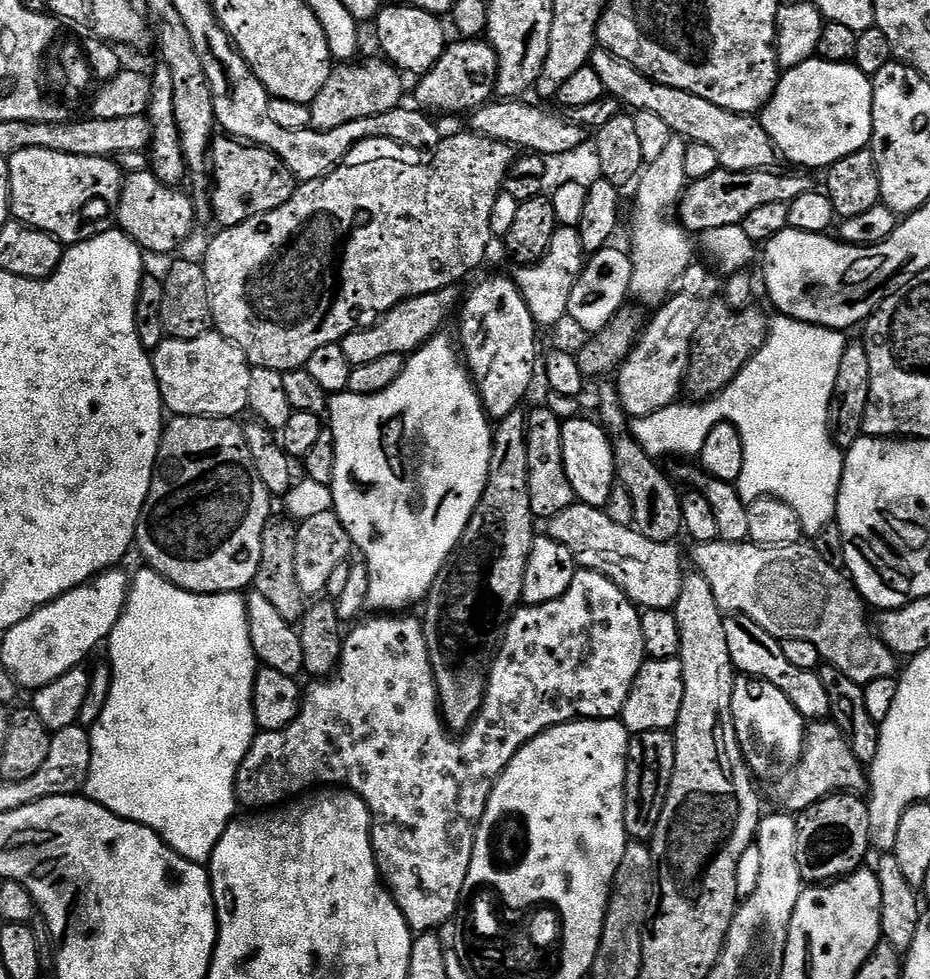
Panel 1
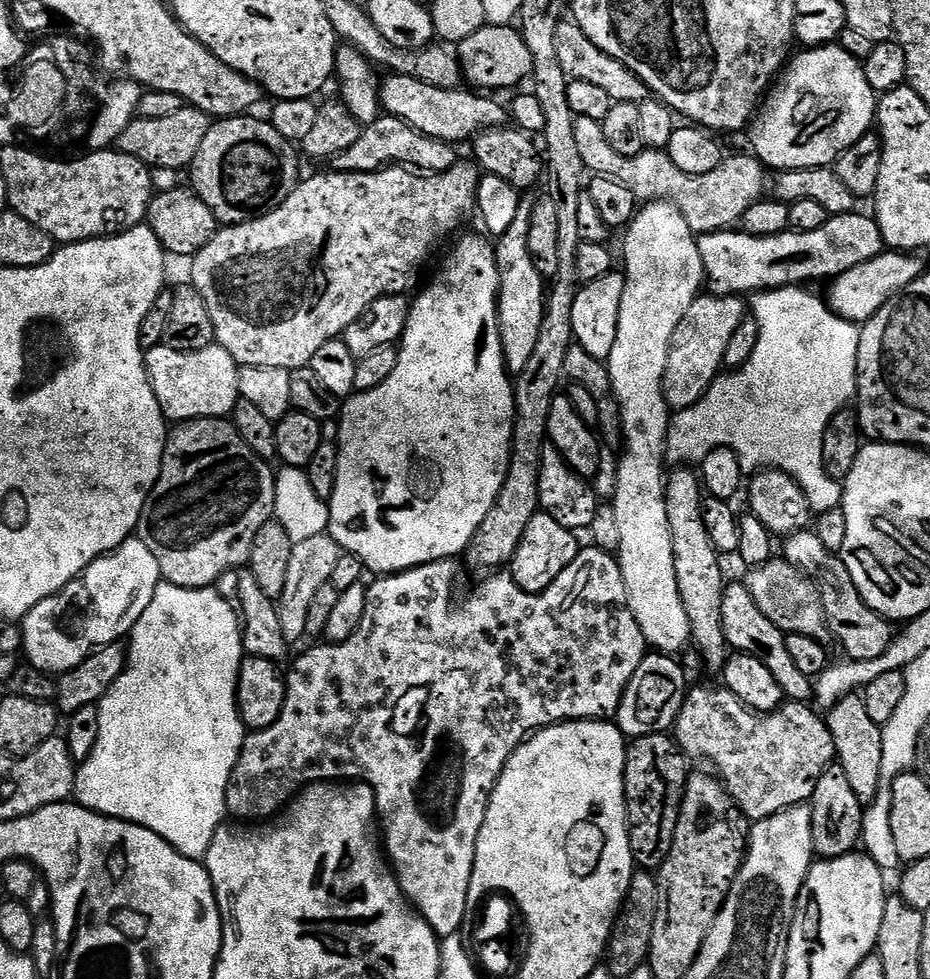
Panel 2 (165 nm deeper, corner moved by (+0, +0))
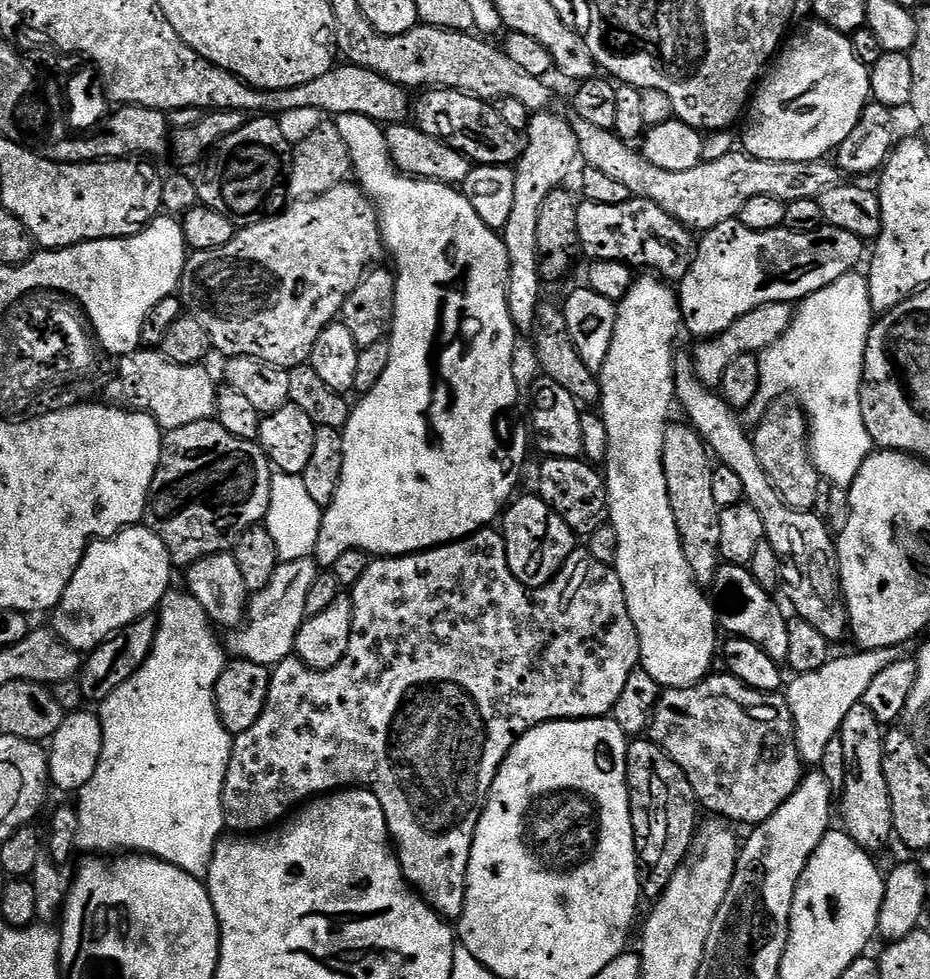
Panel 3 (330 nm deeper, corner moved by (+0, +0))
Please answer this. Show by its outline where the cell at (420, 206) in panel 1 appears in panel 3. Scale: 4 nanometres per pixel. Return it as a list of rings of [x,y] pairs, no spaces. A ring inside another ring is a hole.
[[[345,182],[334,186],[334,190],[326,190],[326,194],[321,196],[289,203],[284,211],[279,212],[277,216],[272,216],[269,220],[241,227],[236,236],[230,238],[226,246],[218,246],[218,250],[192,252],[184,264],[184,273],[178,277],[178,295],[187,315],[198,318],[198,322],[202,322],[206,334],[210,334],[213,349],[217,353],[221,352],[224,358],[249,356],[265,360],[279,368],[290,369],[305,363],[311,357],[314,342],[318,342],[318,334],[322,334],[322,330],[326,330],[326,326],[333,323],[343,313],[346,298],[354,294],[354,290],[364,281],[369,269],[377,262],[383,261],[380,259],[385,259],[385,256],[384,235],[380,233],[380,218],[376,205],[369,200],[363,188],[355,183]]]

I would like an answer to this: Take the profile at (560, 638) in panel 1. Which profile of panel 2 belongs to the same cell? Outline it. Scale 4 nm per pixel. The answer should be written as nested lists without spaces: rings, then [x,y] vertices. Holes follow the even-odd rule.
[[[595,546],[581,547],[580,552],[574,558],[574,562],[570,562],[570,566],[566,566],[566,570],[562,570],[562,574],[558,574],[558,578],[553,584],[541,593],[522,590],[516,585],[516,579],[512,577],[511,571],[500,570],[495,574],[485,575],[483,579],[481,579],[484,581],[482,581],[468,597],[464,597],[463,594],[456,589],[456,579],[460,576],[460,568],[456,563],[457,561],[452,558],[435,560],[429,564],[419,564],[416,568],[408,568],[404,572],[384,574],[379,578],[373,579],[376,581],[374,581],[373,584],[369,583],[367,585],[366,610],[362,610],[362,626],[358,626],[358,630],[354,630],[354,634],[350,634],[350,638],[346,638],[346,642],[342,642],[341,644],[321,643],[321,648],[312,648],[305,656],[300,656],[296,661],[294,661],[295,659],[291,661],[291,664],[293,663],[292,669],[287,669],[286,672],[286,679],[288,681],[286,702],[282,706],[282,714],[278,714],[278,722],[274,722],[274,726],[270,726],[261,732],[253,732],[245,735],[240,757],[234,766],[232,777],[228,783],[228,789],[226,790],[226,812],[229,817],[235,818],[240,822],[264,822],[269,818],[275,817],[297,793],[307,788],[310,784],[319,784],[321,782],[352,782],[355,780],[369,784],[370,787],[376,791],[378,824],[382,829],[382,840],[386,845],[386,856],[393,867],[396,880],[399,882],[400,888],[404,889],[404,896],[414,905],[416,911],[423,916],[424,921],[432,927],[433,932],[440,938],[455,936],[465,927],[466,913],[468,911],[468,887],[472,881],[472,867],[474,866],[474,854],[476,853],[478,834],[482,830],[482,822],[486,818],[488,799],[491,798],[492,792],[496,788],[496,783],[500,781],[500,776],[504,773],[506,762],[514,754],[516,747],[519,746],[519,744],[525,743],[537,730],[549,727],[553,724],[562,724],[569,720],[608,720],[609,718],[615,717],[616,711],[620,709],[622,694],[626,690],[630,678],[634,678],[634,670],[638,670],[642,658],[650,648],[648,639],[642,634],[642,630],[638,626],[638,622],[630,610],[628,591],[626,590],[626,582],[622,578],[620,561],[611,552],[604,552]]]

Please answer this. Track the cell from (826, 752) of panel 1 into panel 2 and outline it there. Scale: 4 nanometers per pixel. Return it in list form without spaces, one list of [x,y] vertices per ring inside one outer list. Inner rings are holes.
[[[692,686],[689,687],[688,695],[684,697],[684,705],[676,719],[674,739],[679,744],[680,751],[688,757],[689,761],[705,760],[706,763],[713,764],[716,767],[714,769],[715,775],[723,780],[728,793],[732,795],[736,805],[744,811],[744,815],[748,817],[749,821],[765,820],[774,814],[786,811],[787,808],[807,805],[818,786],[818,778],[822,778],[822,774],[826,774],[826,770],[833,767],[836,760],[836,743],[828,729],[827,719],[815,707],[812,707],[813,709],[808,707],[812,706],[804,702],[785,702],[775,712],[755,712],[753,708],[746,707],[728,688],[723,686],[717,686],[717,688],[696,688],[696,686]]]

